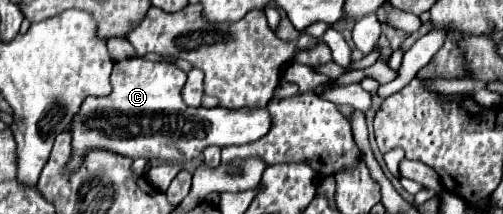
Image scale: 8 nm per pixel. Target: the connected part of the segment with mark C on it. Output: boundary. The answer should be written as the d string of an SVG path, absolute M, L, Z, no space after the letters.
M130 57L130 59L114 63L110 81L112 81L112 93L108 97L86 97L78 117L74 117L74 121L70 123L72 145L74 145L74 157L70 161L72 169L76 169L82 163L82 155L88 149L110 149L110 151L122 153L130 159L146 157L150 161L154 161L154 159L190 161L194 157L198 157L204 151L204 147L208 147L208 145L226 147L226 145L250 143L250 141L264 137L272 127L272 117L270 117L268 109L230 111L224 107L216 107L216 109L188 107L182 99L182 87L186 83L186 73L172 63L154 63L154 61L146 61L142 57Z

